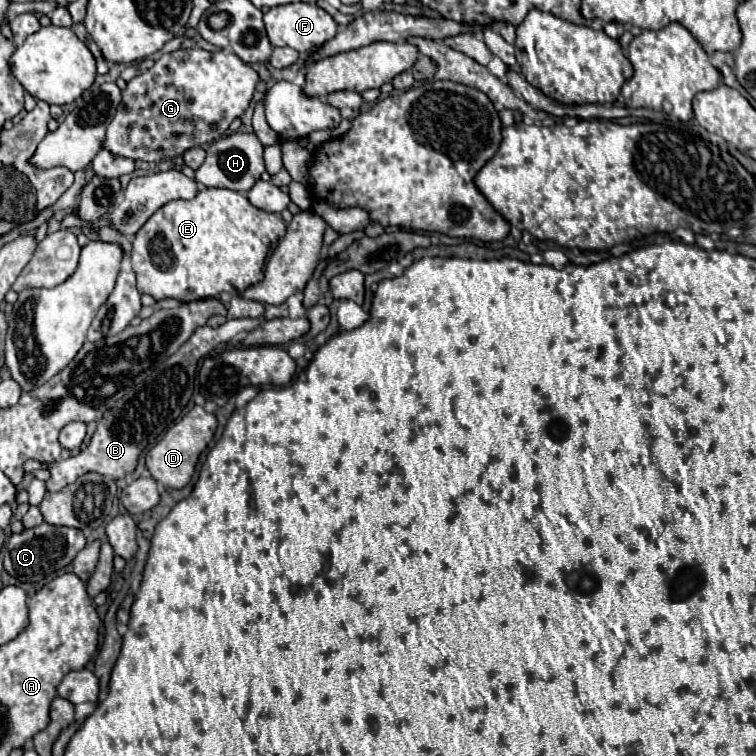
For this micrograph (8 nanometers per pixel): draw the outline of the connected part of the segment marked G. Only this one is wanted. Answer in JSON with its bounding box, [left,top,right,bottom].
[103,49,257,163]

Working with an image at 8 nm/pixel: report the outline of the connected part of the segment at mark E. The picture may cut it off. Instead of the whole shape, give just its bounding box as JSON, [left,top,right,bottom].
[131,189,285,301]

